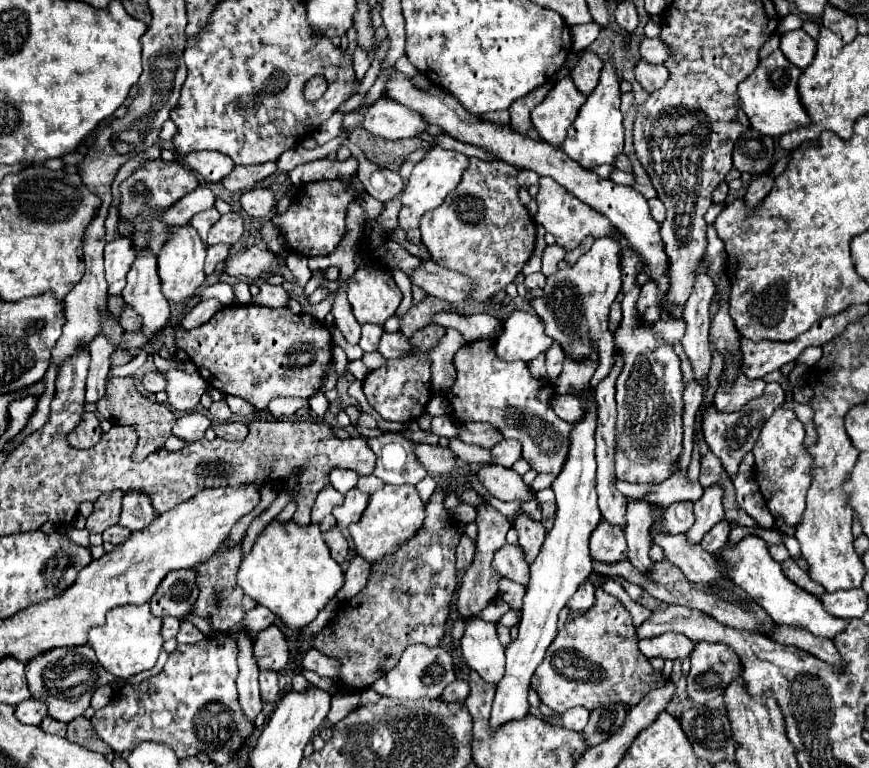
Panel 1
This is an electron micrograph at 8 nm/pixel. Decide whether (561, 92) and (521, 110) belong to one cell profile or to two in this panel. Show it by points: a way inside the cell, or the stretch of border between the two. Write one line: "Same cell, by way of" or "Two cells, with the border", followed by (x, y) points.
Two cells, with the border (542, 139), (534, 129), (531, 112), (537, 104), (540, 104), (545, 99), (547, 92), (554, 86), (555, 81)

